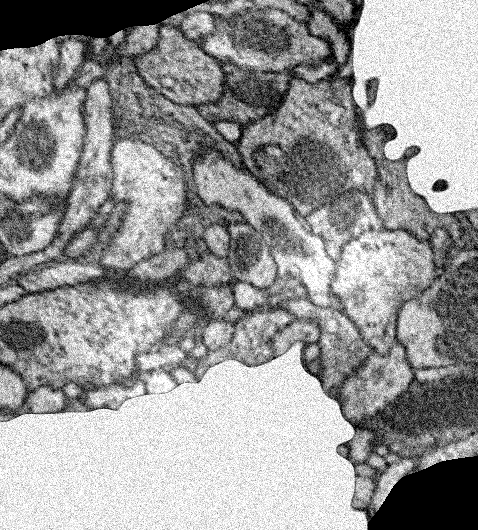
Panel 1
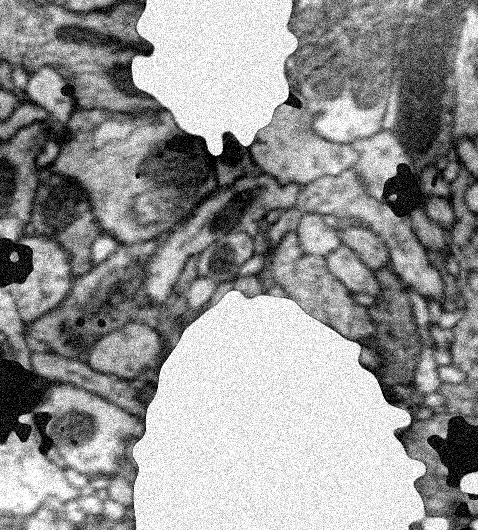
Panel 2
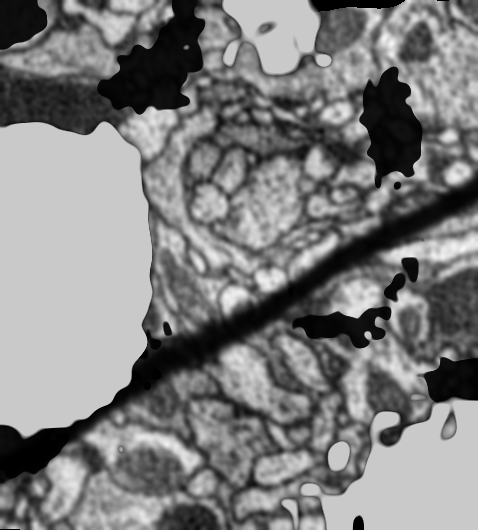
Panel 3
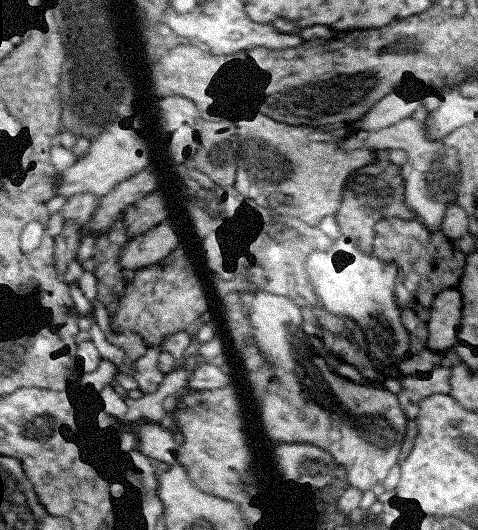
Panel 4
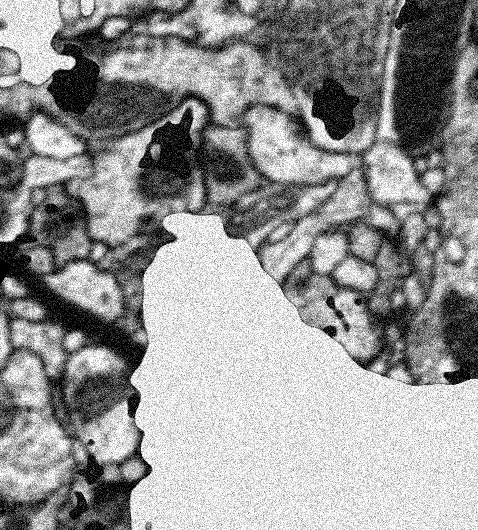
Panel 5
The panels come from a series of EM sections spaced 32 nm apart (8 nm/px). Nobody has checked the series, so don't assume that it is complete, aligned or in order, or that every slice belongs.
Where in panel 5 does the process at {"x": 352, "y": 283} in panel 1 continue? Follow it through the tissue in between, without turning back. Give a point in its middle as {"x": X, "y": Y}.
{"x": 281, "y": 150}

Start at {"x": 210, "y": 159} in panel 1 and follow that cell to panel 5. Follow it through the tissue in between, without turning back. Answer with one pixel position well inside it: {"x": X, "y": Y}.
{"x": 239, "y": 230}

